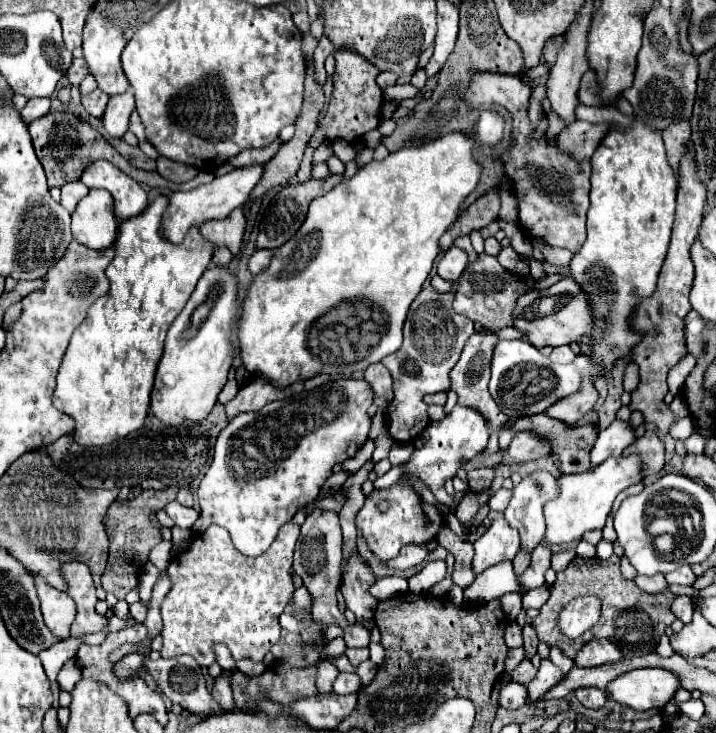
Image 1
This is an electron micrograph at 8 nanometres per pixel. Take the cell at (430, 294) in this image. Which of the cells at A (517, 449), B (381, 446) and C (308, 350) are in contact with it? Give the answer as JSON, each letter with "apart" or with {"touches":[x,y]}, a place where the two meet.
{"A":"apart","B":{"touches":[391,436]},"C":{"touches":[403,327]}}

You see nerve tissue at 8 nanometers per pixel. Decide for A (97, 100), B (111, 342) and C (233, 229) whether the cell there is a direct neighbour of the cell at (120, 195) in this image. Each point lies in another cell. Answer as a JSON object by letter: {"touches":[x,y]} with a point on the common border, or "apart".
{"A":"apart","B":{"touches":[136,214]},"C":"apart"}

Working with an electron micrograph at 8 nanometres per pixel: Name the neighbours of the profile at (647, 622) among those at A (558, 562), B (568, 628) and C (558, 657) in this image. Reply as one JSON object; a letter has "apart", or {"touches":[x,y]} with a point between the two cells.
{"A":{"touches":[567,566]},"B":{"touches":[585,630]},"C":{"touches":[562,651]}}

